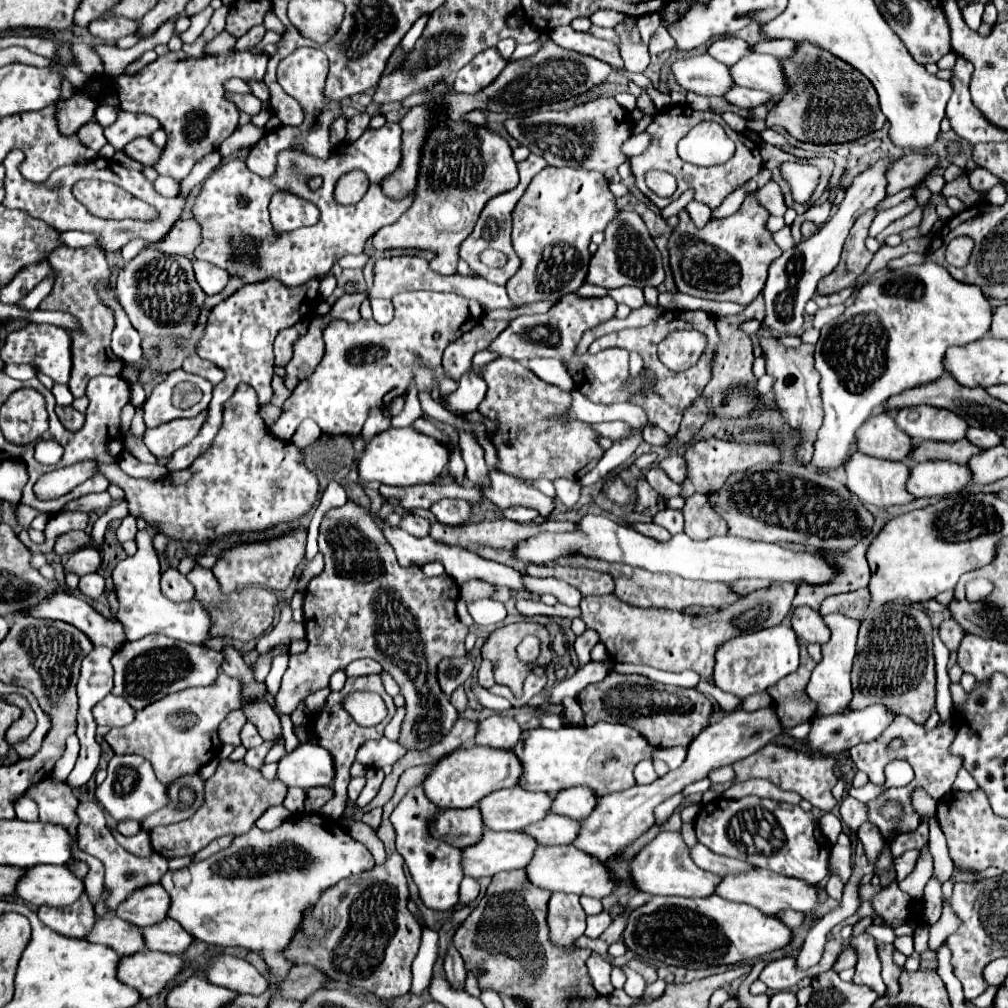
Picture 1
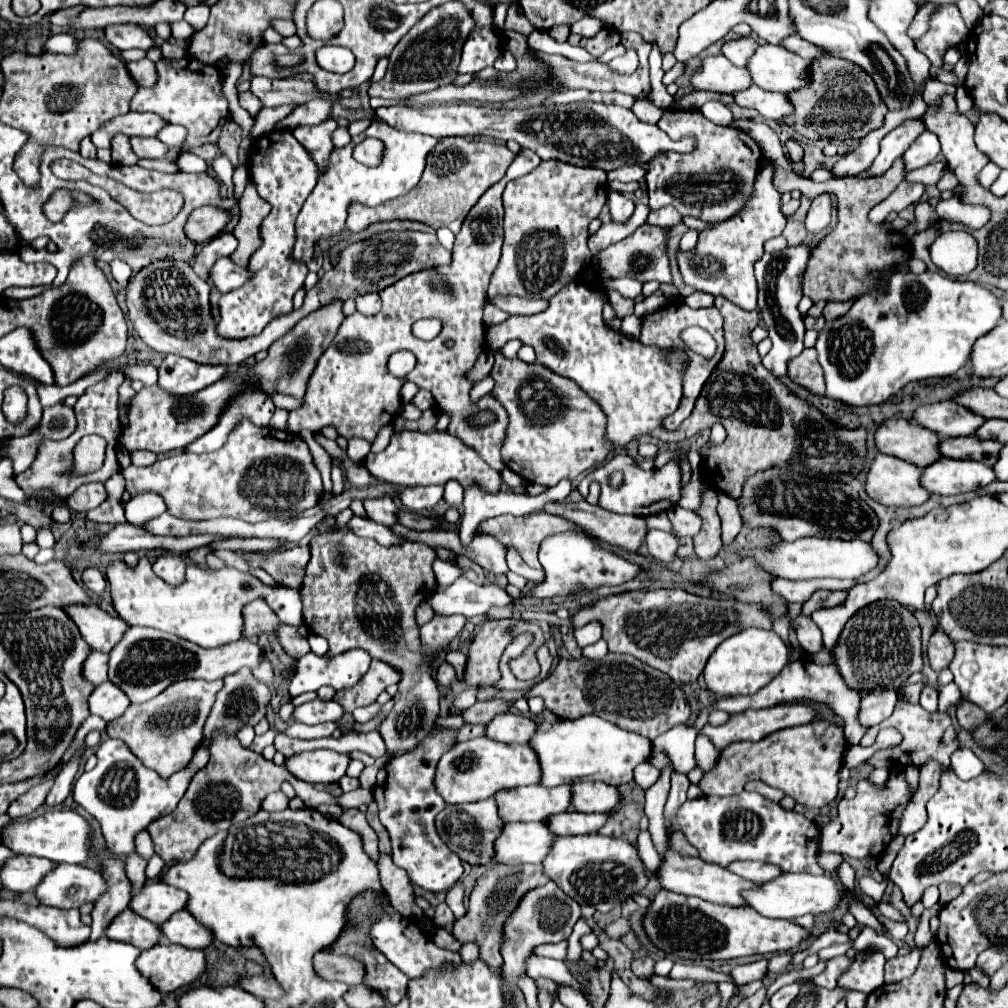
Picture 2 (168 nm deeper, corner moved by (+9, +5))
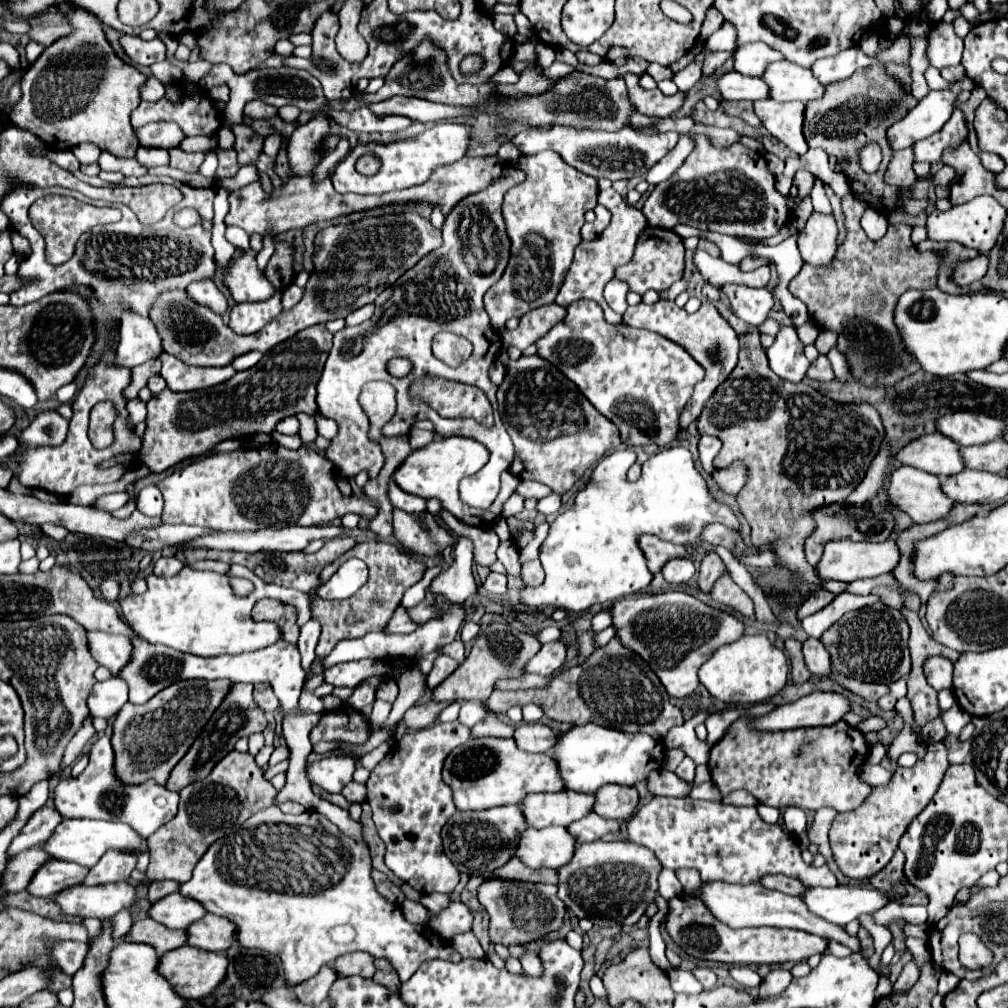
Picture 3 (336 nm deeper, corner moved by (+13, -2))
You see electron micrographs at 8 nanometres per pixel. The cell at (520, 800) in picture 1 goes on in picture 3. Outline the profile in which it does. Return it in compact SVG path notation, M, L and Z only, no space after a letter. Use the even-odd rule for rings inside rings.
M575 791L531 793L521 803L521 813L529 827L543 829L549 825L567 827L585 817L593 809L593 795L579 795Z

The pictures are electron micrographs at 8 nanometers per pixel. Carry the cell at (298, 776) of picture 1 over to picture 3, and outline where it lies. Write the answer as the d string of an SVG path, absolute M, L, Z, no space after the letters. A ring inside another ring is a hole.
M331 757L307 765L309 783L329 793L341 793L341 789L351 781L353 771L355 761L351 757Z

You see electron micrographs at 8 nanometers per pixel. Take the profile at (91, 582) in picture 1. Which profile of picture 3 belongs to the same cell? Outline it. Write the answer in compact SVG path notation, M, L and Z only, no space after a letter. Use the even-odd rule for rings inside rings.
M113 579L101 581L101 583L99 583L99 591L101 591L103 599L107 599L107 601L117 601L117 595L119 595L119 583L113 581Z

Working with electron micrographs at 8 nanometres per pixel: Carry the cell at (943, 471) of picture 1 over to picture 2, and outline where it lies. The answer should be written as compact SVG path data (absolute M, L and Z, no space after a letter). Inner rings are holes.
M941 458L929 468L925 468L921 478L923 486L929 492L935 492L941 496L971 492L995 480L997 476L993 468L971 460L951 460L951 458Z

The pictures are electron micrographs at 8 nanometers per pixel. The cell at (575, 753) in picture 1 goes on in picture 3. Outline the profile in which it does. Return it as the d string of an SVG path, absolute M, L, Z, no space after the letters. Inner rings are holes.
M587 723L575 725L569 731L557 735L553 759L557 761L565 789L595 793L605 783L635 785L637 781L647 777L647 771L659 769L663 761L663 745L643 733L623 733Z

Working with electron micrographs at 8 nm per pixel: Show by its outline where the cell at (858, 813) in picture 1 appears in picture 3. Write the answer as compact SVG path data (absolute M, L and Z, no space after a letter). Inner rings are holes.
M933 743L927 747L925 759L917 761L913 769L897 767L887 785L879 785L871 795L853 811L837 813L837 819L829 831L829 843L839 869L853 879L867 879L881 871L893 857L901 835L907 831L911 821L927 807L935 795L945 769L947 769L947 749L945 745Z

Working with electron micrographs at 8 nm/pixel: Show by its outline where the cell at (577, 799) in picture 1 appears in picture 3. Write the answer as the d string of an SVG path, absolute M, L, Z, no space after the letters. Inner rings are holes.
M603 785L595 793L593 811L605 819L623 821L635 813L635 805L639 803L639 795L633 787L619 785Z

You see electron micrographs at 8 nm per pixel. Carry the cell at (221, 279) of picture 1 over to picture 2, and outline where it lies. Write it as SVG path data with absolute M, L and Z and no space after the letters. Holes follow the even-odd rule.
M223 256L213 264L211 280L219 292L227 294L227 292L247 284L251 280L251 270L247 266L235 264L229 256Z

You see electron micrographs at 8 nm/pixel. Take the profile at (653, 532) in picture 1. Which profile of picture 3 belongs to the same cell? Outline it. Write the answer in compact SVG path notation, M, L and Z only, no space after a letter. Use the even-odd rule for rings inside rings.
M679 557L679 559L669 559L669 561L663 565L661 573L663 573L663 577L665 577L667 583L671 583L671 585L681 585L681 583L687 583L687 581L693 577L695 567L693 567L693 561L691 561L691 559Z

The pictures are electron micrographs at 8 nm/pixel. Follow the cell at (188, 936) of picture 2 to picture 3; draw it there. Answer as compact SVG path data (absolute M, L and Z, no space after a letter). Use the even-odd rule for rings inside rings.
M207 913L187 927L187 945L203 951L227 951L235 943L235 927L229 919Z

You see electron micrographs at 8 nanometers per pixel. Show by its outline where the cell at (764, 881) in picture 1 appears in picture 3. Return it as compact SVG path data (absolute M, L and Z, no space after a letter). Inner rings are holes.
M837 885L831 889L811 887L801 895L801 899L813 915L839 927L857 919L861 913L875 913L891 901L887 893L867 885Z

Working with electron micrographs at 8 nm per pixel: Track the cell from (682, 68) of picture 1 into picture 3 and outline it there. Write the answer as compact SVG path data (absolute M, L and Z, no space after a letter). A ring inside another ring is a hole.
M737 71L723 73L717 79L717 89L723 99L733 99L733 101L741 101L741 99L755 101L769 97L767 85L759 77L745 77L739 75Z

